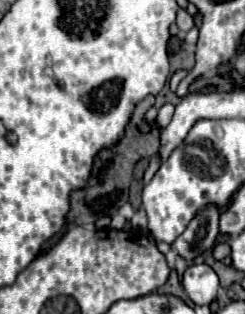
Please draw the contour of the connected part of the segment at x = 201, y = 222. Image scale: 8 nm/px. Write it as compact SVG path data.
M206 207L196 215L186 231L170 245L182 259L194 263L200 255L204 255L218 239L218 217L220 211L216 207Z

